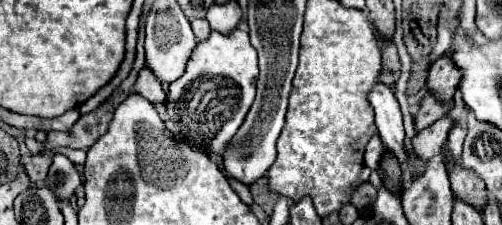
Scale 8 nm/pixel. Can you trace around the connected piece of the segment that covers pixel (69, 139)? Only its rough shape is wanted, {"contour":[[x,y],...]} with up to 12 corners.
{"contour":[[143,26],[129,76],[113,96],[83,114],[69,132],[47,132],[45,152],[55,148],[87,150],[113,110],[129,96],[145,66]]}

